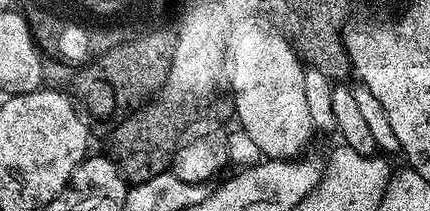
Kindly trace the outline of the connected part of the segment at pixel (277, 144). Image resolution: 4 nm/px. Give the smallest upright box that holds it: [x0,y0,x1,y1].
[227,26,315,160]

